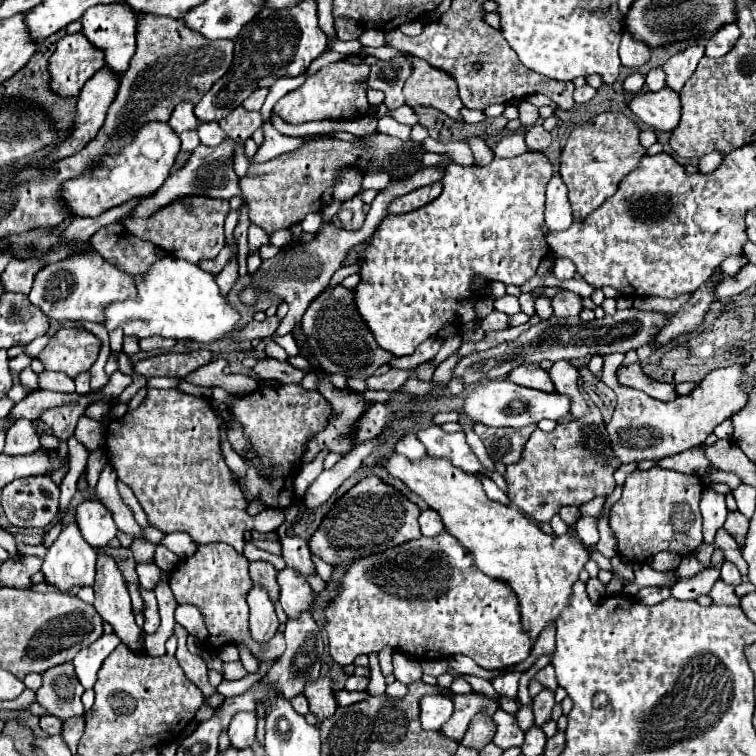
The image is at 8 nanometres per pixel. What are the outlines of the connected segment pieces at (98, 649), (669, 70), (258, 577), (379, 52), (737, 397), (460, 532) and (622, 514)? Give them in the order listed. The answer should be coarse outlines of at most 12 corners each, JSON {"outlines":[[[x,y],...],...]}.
{"outlines":[[[103,634],[75,658],[81,686],[93,688],[103,660],[121,644]],[[689,46],[663,66],[667,88],[679,92],[693,76],[703,46]],[[249,562],[249,574],[255,584],[267,588],[273,602],[279,600],[277,570],[273,564]],[[363,48],[361,56],[375,56],[379,60],[395,58],[395,50]],[[625,355],[603,356],[617,394],[607,424],[623,464],[705,444],[747,402],[745,364],[709,372],[659,402],[615,380]],[[447,458],[377,464],[517,594],[533,642],[589,560]],[[659,466],[627,476],[609,526],[647,562],[695,554],[701,480]]]}

